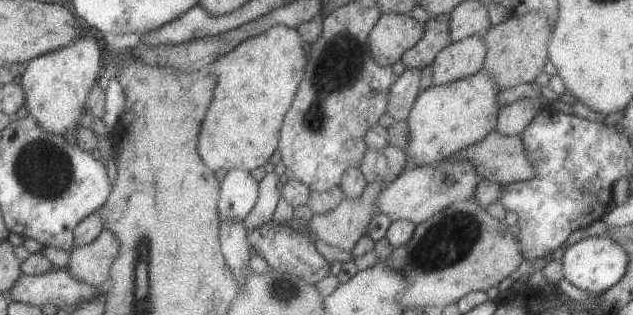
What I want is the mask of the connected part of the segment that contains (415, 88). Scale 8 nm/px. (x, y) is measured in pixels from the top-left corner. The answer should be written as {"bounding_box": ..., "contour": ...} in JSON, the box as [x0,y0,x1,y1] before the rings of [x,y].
{"bounding_box":[387,69,422,122],"contour":[[[406,69],[387,92],[388,113],[395,122],[406,121],[421,91],[422,69]]]}

